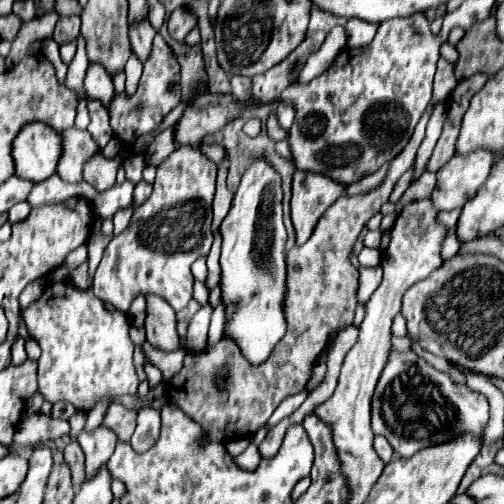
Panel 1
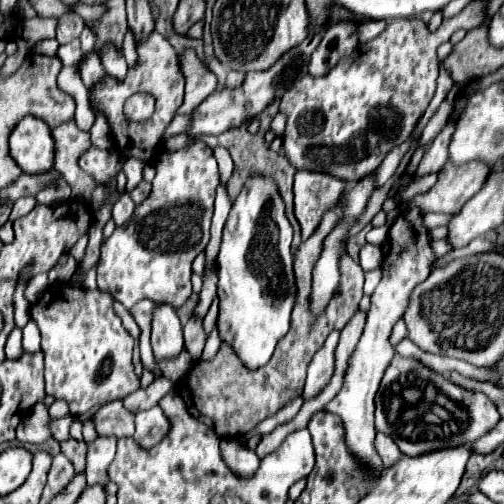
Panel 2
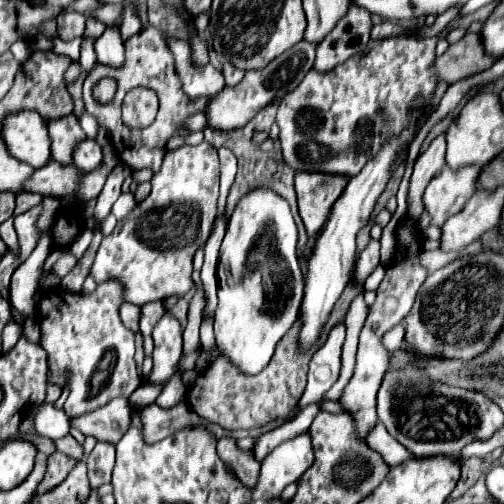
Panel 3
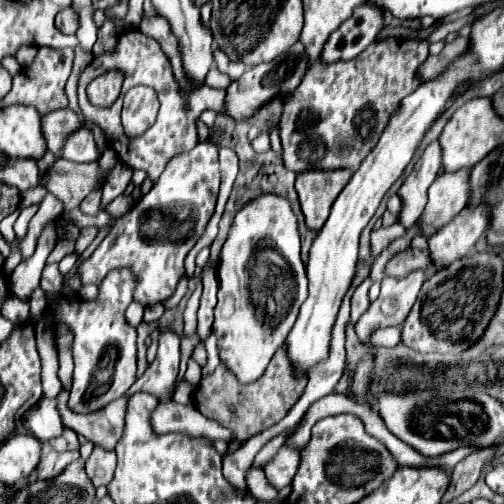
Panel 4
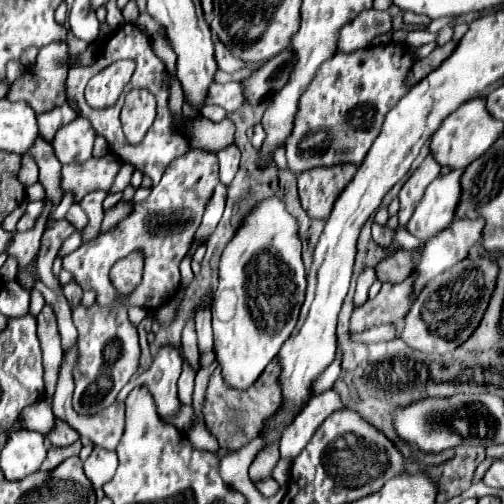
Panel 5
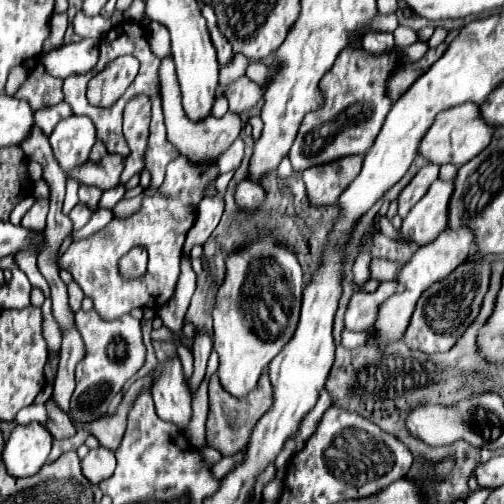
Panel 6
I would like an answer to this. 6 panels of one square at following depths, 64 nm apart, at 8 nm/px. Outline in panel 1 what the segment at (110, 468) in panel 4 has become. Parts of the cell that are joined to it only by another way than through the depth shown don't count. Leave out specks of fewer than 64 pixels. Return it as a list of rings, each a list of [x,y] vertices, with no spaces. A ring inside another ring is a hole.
[[[98,426],[92,434],[80,432],[78,442],[86,454],[86,480],[92,480],[98,474],[98,470],[106,466],[106,462],[110,460],[118,438],[116,434],[112,434],[112,430]]]

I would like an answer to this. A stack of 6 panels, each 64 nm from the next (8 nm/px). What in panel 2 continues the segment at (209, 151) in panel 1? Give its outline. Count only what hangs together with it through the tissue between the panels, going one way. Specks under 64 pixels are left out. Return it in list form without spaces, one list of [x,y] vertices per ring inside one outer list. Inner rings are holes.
[[[216,146],[214,148],[214,156],[218,160],[218,166],[220,166],[220,180],[222,180],[222,186],[228,184],[232,172],[234,172],[234,162],[232,162],[232,156],[230,152],[224,148],[224,146]]]

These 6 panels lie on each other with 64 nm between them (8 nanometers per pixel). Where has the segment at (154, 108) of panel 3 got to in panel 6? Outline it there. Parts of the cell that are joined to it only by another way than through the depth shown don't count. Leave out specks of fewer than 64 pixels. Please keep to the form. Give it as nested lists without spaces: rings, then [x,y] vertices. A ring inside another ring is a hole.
[[[136,96],[126,104],[124,110],[124,136],[130,148],[130,154],[126,158],[126,166],[122,172],[120,182],[128,182],[134,174],[138,174],[144,168],[144,154],[148,148],[148,98]]]

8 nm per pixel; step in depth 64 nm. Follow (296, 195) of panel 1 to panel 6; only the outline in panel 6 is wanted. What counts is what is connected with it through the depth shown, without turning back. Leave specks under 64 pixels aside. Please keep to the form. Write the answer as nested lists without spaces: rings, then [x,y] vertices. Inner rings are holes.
[[[348,156],[328,164],[318,164],[302,172],[312,204],[334,204],[344,188],[358,176],[364,156]]]

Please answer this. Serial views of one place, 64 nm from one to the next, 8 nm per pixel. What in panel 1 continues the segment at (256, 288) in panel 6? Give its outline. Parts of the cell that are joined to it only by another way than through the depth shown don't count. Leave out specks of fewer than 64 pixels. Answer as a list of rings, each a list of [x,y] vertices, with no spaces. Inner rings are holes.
[[[264,160],[254,162],[242,176],[240,186],[234,194],[232,208],[220,226],[222,234],[222,254],[220,254],[220,288],[224,304],[224,336],[234,340],[250,364],[264,364],[276,346],[276,342],[286,334],[286,228],[282,220],[282,186],[280,176]]]

